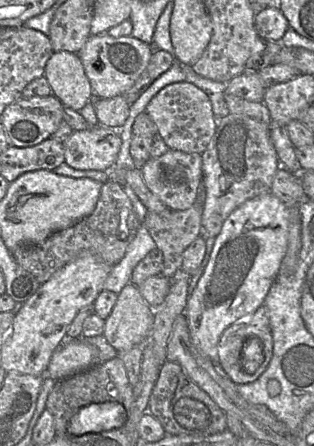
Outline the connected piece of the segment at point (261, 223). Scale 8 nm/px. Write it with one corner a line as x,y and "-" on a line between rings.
268,192
246,200
233,210
214,241
208,265
195,289
189,294
185,316
194,346
218,363
218,343
223,331
253,314
264,302
286,254
289,230
289,207

